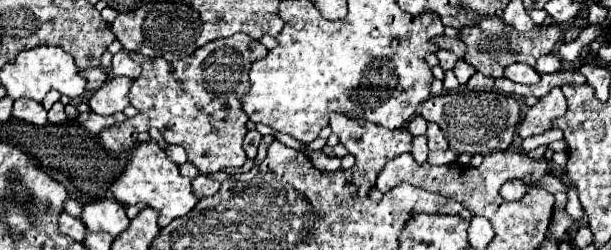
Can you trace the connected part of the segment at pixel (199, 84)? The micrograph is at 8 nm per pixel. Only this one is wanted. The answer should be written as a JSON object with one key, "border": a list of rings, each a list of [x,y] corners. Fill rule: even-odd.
{"border":[[[244,33],[210,41],[178,61],[132,53],[132,59],[142,67],[142,77],[138,77],[130,89],[130,105],[134,105],[138,113],[122,125],[112,125],[102,131],[102,145],[112,153],[132,151],[138,145],[138,133],[156,127],[168,143],[186,149],[188,161],[192,161],[200,173],[240,169],[246,161],[242,141],[248,131],[248,115],[240,99],[250,89],[250,63],[266,53],[268,49],[260,41]]]}

